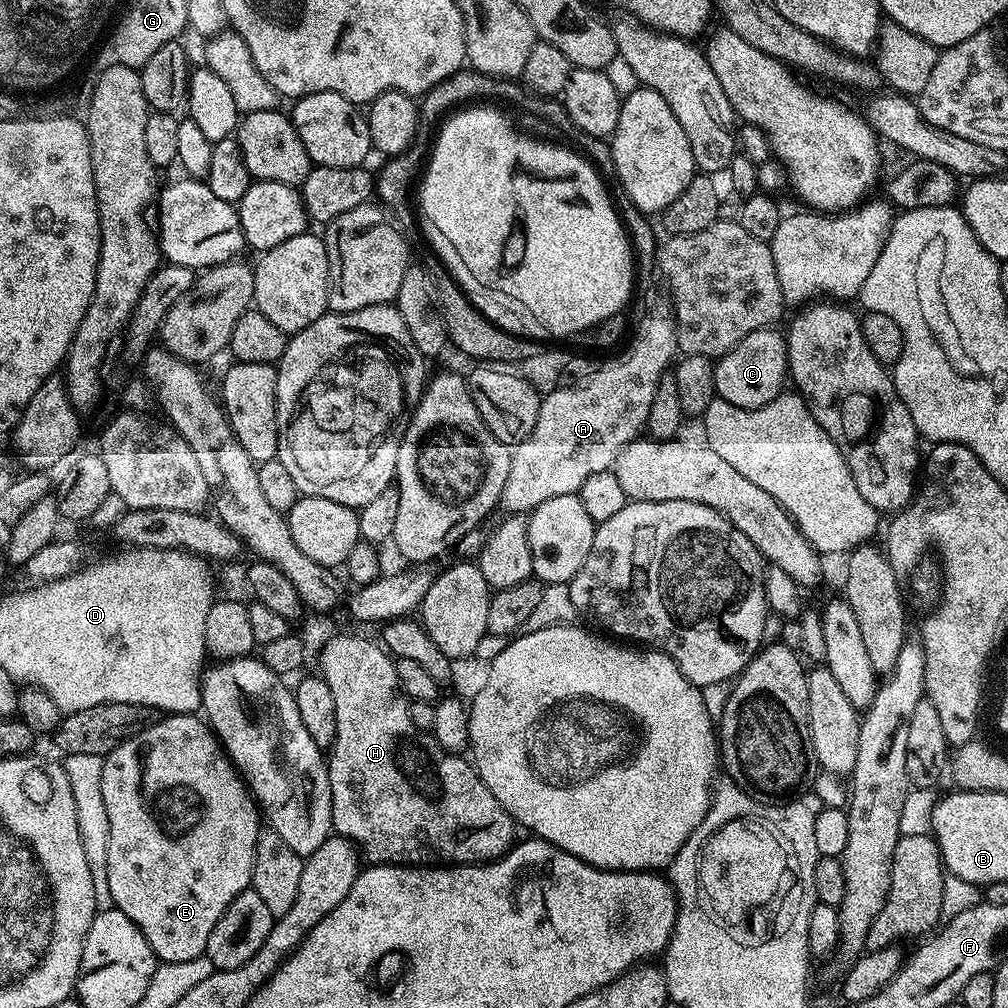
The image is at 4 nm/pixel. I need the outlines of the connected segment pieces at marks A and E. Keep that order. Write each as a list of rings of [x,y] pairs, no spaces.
[[[667,295],[656,296],[641,314],[632,332],[632,341],[621,356],[601,363],[595,374],[583,384],[574,388],[556,387],[541,399],[534,430],[522,443],[512,448],[509,473],[498,503],[501,510],[503,508],[502,512],[509,515],[527,514],[546,502],[547,498],[579,493],[581,485],[591,474],[611,469],[616,455],[647,425],[650,402],[654,402],[654,390],[659,386],[662,374],[669,371],[673,363],[672,355],[677,355],[677,352],[676,311]]]
[[[168,714],[150,726],[142,730],[132,740],[122,742],[113,752],[103,757],[102,766],[102,802],[106,802],[106,814],[110,817],[110,854],[106,854],[106,870],[110,878],[110,894],[112,903],[150,942],[152,953],[157,961],[169,964],[170,962],[190,962],[194,958],[204,955],[206,942],[210,942],[210,930],[218,926],[218,918],[238,898],[238,894],[249,891],[254,870],[254,854],[258,834],[262,830],[262,816],[258,811],[258,805],[252,799],[243,776],[236,771],[232,761],[228,759],[225,751],[220,746],[216,733],[208,727],[207,723],[196,714]]]

